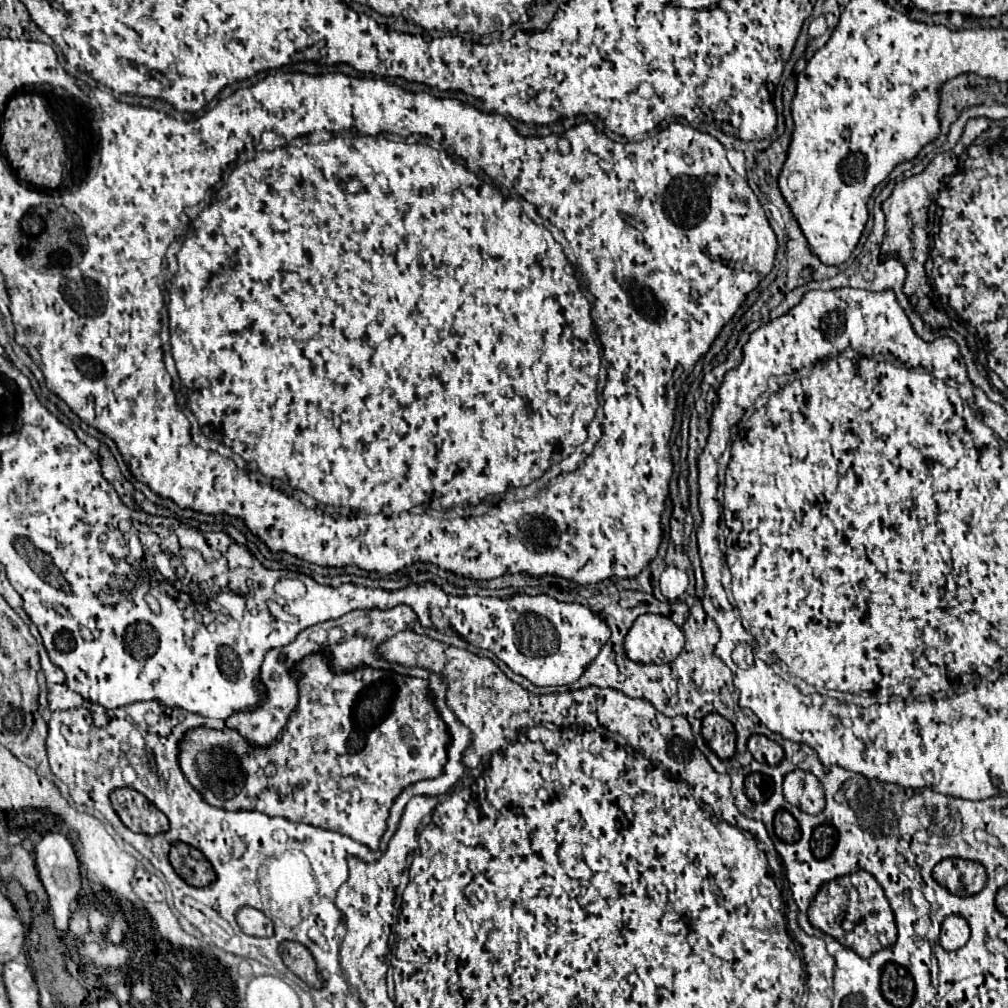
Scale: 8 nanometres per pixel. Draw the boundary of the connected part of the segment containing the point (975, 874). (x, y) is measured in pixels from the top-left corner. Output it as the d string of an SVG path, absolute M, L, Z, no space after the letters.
M944 859L940 861L932 877L936 883L946 887L952 895L958 897L970 897L984 889L986 885L986 871L980 863L964 861L964 859Z

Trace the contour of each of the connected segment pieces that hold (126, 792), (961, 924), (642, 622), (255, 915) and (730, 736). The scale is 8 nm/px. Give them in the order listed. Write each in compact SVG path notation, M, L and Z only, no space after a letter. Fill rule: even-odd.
M116 789L110 795L112 807L122 819L122 823L134 831L134 833L148 833L148 835L158 835L168 831L168 819L162 811L158 811L142 793L134 789ZM146 805L152 805L146 811Z
M950 915L942 921L942 929L940 929L940 945L946 951L956 951L960 947L964 947L970 939L970 929L968 923L960 917L960 915Z
M640 615L626 635L624 651L636 663L672 663L684 647L684 633L662 615Z
M242 907L238 913L238 925L246 935L252 937L270 937L274 935L274 923L254 907Z
M718 713L704 717L702 721L702 737L708 747L722 759L728 761L736 755L736 731L728 719Z

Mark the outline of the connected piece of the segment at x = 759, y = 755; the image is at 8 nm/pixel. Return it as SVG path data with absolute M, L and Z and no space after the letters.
M752 735L750 741L748 741L748 751L752 753L752 757L756 761L768 763L772 767L778 765L784 759L782 747L776 741L772 741L772 739L764 737L764 735Z

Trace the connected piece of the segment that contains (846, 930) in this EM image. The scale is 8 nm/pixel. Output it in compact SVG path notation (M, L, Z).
M856 871L852 875L834 879L828 885L822 885L808 911L808 919L816 929L834 937L862 959L868 959L876 951L896 943L896 921L892 907L880 883L866 871Z

